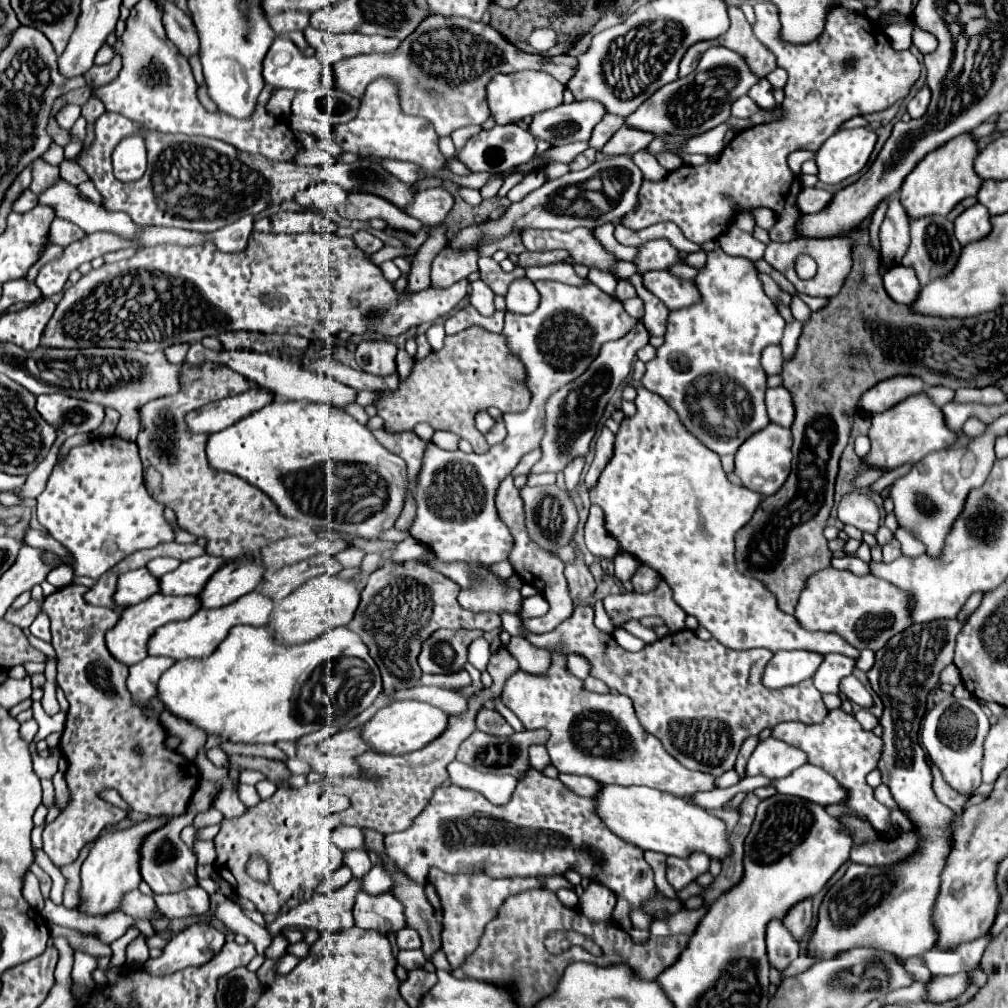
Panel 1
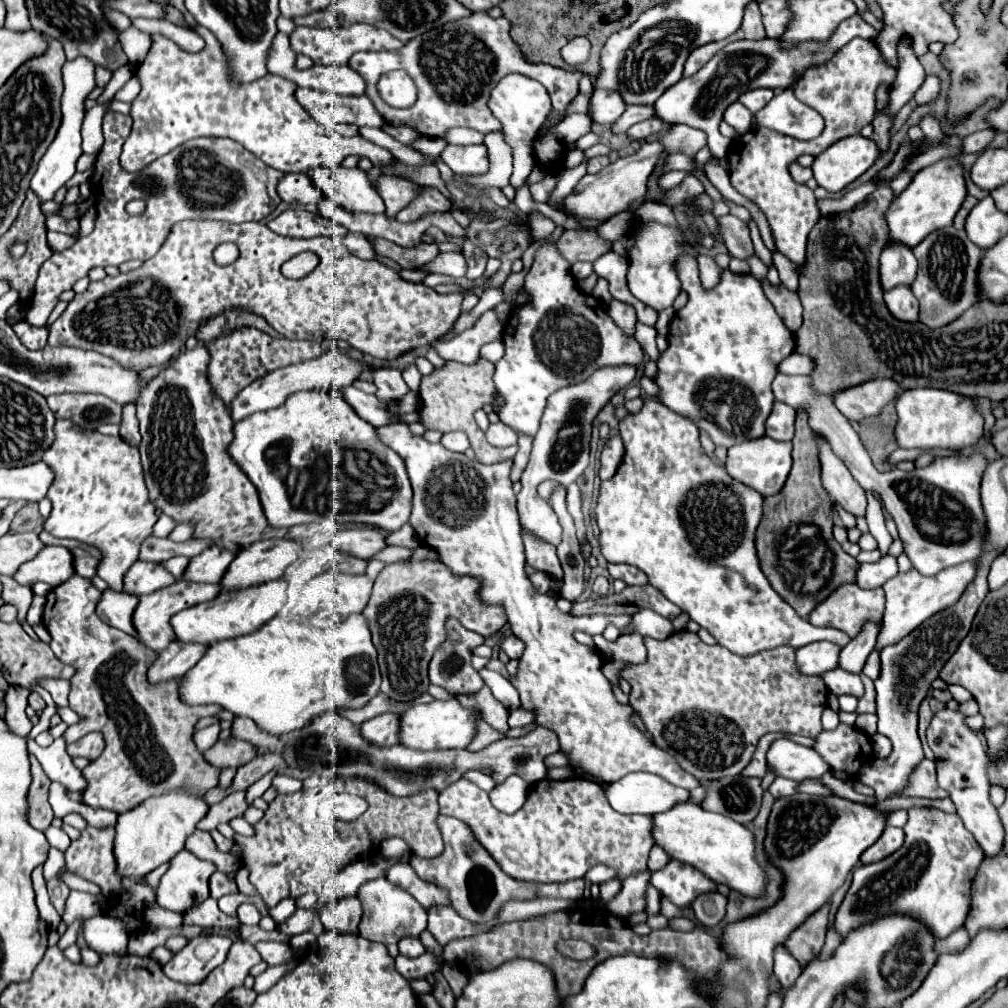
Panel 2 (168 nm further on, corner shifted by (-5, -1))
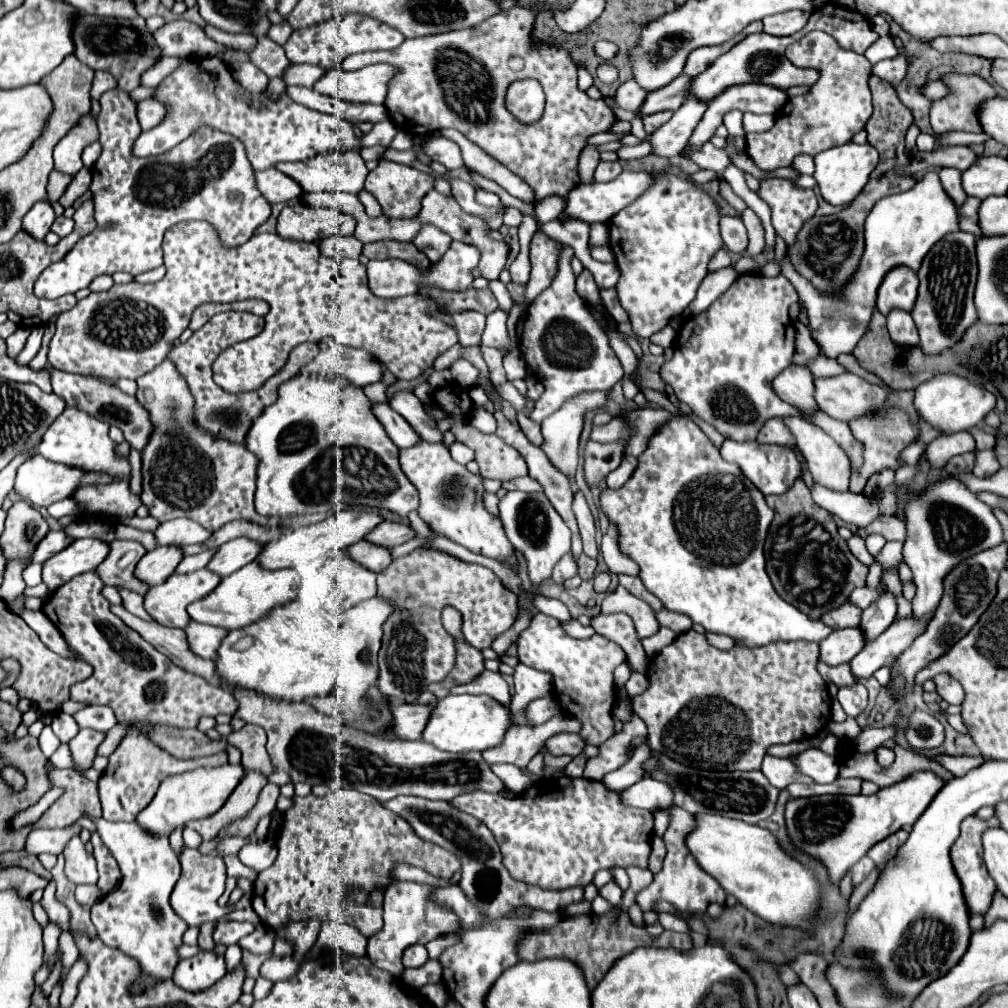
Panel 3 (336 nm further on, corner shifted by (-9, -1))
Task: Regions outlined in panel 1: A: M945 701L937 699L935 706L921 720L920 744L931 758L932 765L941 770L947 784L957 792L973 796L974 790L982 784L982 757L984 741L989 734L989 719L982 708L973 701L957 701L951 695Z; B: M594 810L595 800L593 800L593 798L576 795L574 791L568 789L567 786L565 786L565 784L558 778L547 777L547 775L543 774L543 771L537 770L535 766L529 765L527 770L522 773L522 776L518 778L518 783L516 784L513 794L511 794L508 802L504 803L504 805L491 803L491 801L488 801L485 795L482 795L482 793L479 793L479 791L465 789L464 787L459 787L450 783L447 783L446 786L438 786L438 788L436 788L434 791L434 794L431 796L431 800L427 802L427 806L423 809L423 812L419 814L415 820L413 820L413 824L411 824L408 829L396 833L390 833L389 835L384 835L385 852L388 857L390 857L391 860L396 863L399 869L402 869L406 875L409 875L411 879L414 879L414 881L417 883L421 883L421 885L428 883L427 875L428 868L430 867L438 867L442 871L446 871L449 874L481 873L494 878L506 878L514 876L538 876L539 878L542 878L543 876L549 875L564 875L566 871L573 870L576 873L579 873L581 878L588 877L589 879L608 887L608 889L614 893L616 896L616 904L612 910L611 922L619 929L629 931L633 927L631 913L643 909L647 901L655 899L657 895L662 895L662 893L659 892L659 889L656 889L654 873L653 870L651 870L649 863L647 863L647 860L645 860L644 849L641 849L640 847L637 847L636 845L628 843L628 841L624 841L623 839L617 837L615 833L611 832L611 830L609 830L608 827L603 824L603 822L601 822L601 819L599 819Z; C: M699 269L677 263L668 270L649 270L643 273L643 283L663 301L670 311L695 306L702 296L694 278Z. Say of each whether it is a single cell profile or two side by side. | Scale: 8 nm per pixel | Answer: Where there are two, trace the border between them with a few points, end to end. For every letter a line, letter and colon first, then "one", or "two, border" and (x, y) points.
A: one
B: one
C: two, border (668, 269), (672, 274), (682, 278), (693, 279)

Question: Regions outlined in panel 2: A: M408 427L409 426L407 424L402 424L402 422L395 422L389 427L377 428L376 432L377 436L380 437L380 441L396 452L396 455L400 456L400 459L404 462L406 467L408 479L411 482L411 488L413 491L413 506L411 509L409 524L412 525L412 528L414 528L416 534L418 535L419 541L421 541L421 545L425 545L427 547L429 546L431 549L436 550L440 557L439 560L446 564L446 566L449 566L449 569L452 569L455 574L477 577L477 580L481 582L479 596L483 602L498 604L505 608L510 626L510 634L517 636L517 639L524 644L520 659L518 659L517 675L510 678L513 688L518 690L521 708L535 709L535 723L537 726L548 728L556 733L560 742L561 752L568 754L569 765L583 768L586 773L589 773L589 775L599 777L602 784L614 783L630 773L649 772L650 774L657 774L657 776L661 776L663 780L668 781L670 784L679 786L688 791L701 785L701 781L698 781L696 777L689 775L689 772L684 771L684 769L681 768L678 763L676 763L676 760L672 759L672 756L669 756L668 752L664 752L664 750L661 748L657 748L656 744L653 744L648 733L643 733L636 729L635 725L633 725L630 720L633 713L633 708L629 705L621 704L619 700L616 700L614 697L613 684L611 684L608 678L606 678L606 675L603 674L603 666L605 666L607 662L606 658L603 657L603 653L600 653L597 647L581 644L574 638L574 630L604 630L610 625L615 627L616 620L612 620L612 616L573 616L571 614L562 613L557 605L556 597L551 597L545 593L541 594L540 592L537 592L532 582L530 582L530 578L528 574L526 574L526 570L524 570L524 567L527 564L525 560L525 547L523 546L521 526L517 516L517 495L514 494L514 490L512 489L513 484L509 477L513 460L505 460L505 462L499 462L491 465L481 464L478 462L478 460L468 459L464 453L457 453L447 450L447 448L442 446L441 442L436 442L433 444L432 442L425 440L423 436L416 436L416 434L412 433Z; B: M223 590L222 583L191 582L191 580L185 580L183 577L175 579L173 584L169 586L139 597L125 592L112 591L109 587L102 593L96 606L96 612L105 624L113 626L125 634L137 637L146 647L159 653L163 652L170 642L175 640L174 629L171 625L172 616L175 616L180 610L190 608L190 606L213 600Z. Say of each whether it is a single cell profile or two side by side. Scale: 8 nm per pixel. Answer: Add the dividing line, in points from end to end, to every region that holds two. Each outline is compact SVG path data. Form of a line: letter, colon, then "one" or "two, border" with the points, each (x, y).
A: one
B: two, border (139, 597), (132, 615), (132, 622), (137, 636)

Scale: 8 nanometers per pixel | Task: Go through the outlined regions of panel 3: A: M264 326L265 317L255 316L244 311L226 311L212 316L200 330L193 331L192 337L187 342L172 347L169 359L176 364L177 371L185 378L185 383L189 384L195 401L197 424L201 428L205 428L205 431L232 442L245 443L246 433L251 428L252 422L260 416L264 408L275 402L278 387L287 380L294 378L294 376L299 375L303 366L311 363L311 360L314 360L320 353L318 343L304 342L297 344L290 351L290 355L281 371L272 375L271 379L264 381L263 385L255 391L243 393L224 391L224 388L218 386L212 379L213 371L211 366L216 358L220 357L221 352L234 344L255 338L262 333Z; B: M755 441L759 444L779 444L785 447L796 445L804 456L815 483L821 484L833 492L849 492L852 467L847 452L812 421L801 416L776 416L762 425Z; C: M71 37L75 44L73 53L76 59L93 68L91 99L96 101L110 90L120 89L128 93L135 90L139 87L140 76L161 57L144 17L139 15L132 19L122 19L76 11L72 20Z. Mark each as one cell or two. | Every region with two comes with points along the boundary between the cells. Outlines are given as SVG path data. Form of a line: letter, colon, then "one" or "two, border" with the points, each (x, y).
A: one
B: two, border (785, 417), (784, 425), (791, 433), (795, 444)
C: two, border (94, 71), (96, 69), (107, 71), (115, 79), (117, 88)

